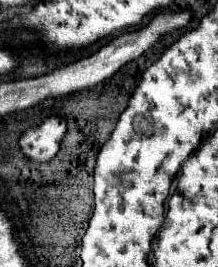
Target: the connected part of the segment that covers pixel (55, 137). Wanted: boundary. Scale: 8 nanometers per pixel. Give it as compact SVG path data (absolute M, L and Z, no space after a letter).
M45 118L41 126L29 128L21 134L19 144L23 154L37 164L49 162L59 152L65 130L67 122L63 118Z

